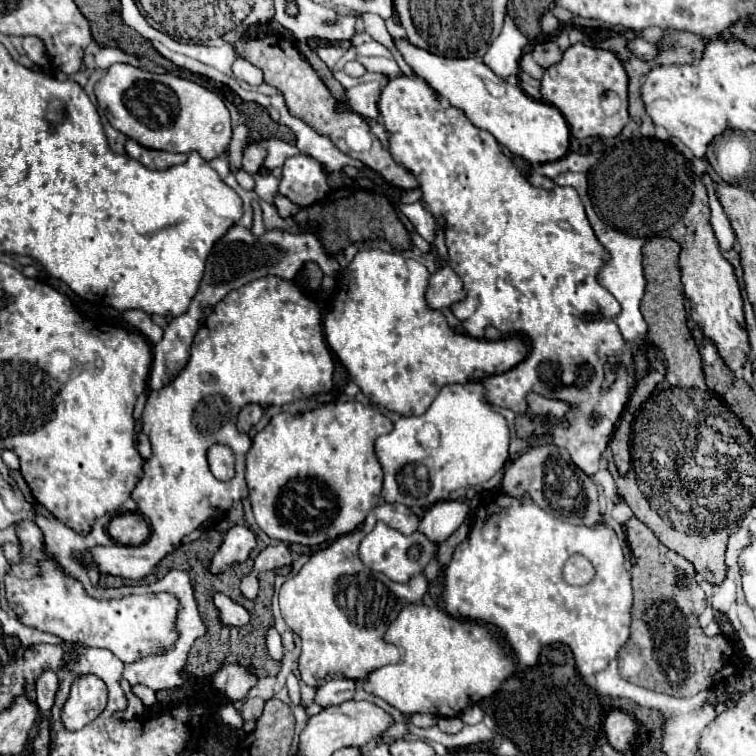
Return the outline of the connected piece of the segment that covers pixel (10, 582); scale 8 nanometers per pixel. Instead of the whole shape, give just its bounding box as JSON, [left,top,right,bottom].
[4,520,180,664]

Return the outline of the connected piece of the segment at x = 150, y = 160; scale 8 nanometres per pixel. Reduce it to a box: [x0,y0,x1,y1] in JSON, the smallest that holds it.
[126,140,188,170]

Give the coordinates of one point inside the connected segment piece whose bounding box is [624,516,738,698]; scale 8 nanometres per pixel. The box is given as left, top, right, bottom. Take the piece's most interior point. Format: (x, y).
(679, 659)

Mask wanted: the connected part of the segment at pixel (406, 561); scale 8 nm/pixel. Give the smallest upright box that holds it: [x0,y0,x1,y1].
[360,522,434,582]

